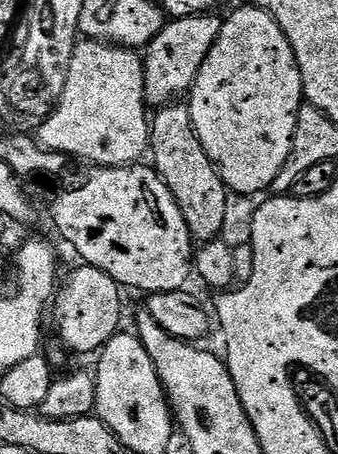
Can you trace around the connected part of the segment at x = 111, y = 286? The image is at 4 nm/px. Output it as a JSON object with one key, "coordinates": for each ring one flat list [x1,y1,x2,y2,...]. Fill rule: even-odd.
{"coordinates":[[79,264,79,267,76,268,75,271,72,272,71,275,67,278,67,283,60,285,57,290,57,297,54,299,53,302,53,310,55,306,55,318,57,321,59,321,59,338,58,341,60,343,65,342,71,349,77,351,77,352,93,352,96,353,97,351,100,351,102,349,102,346,104,343,108,341,114,335,115,333,118,333,118,330,120,329,120,322,121,322,121,316,123,314,123,298,121,295,121,287,119,283,113,281,112,278,109,277,108,274,105,272,101,272,97,268,93,268,92,266,88,266,86,264]]}

